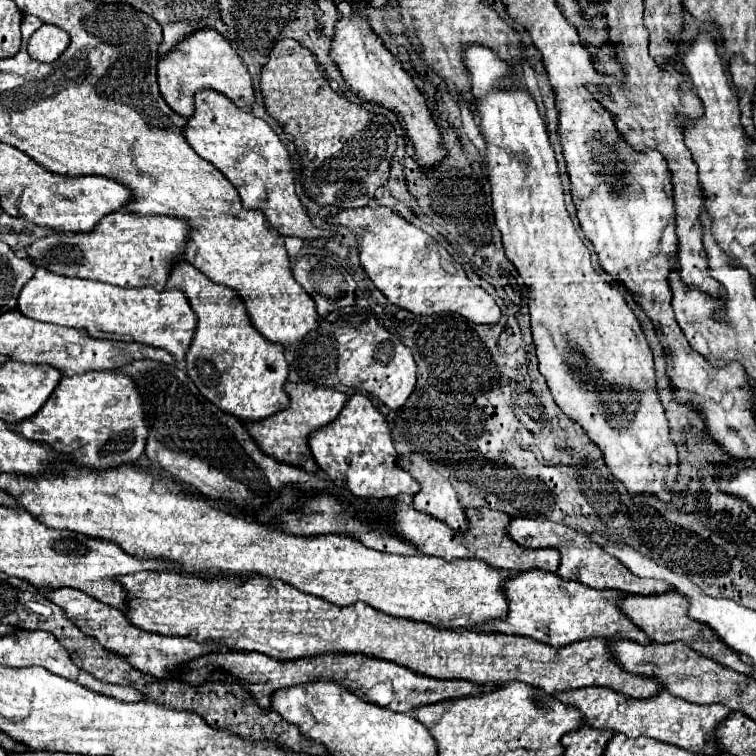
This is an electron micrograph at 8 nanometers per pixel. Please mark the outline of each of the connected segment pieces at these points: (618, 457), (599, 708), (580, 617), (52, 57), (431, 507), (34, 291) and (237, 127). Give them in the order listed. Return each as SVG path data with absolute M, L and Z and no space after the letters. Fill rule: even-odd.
M466 47L464 57L472 79L472 93L476 95L476 117L486 139L486 169L492 185L496 225L502 233L506 257L512 261L528 289L538 369L546 379L556 405L568 419L586 431L592 443L596 443L608 469L626 487L626 491L630 495L656 495L662 503L670 503L674 483L678 479L678 451L670 439L668 419L656 393L652 351L640 323L626 305L624 297L594 271L590 251L576 233L564 205L558 163L554 159L554 149L550 147L546 125L538 113L536 101L526 89L496 87L500 79L510 75L510 69L488 47Z
M586 687L586 689L574 689L574 691L564 691L558 695L552 695L554 699L572 705L580 709L584 715L586 723L594 729L612 729L616 733L624 733L626 737L654 737L658 741L676 745L680 749L692 751L692 753L706 753L706 755L716 755L716 743L714 743L714 729L718 723L726 719L730 713L728 707L724 705L696 705L688 703L684 699L678 699L670 695L666 689L656 693L654 697L648 699L632 699L624 693L610 691L606 687Z
M532 569L526 573L516 573L504 581L504 595L508 599L506 619L492 623L478 623L478 631L494 631L508 635L524 635L536 641L548 643L552 647L572 645L590 637L620 637L630 639L640 645L648 645L650 639L644 631L636 629L626 615L620 613L618 605L626 593L620 591L598 591L590 589L578 581L566 581L556 573L546 573Z
M42 25L38 31L44 31L44 63L56 61L70 43L68 33L52 25Z
M398 457L396 463L406 469L420 485L420 493L414 495L414 509L424 511L440 521L450 521L452 525L462 525L466 521L454 487L426 459Z
M38 269L34 277L22 287L18 309L26 317L38 321L86 329L88 335L94 339L136 341L160 347L174 355L176 361L182 361L186 357L196 331L196 313L192 311L186 295L178 289L160 293L152 287L120 289L116 285L106 285L100 281L56 275L46 269Z
M200 89L194 95L194 115L186 121L184 137L202 159L210 161L226 175L240 193L242 205L246 209L262 211L272 229L282 237L328 237L328 231L320 231L312 225L308 213L298 201L294 191L292 159L266 121L240 111L228 97L214 89Z

